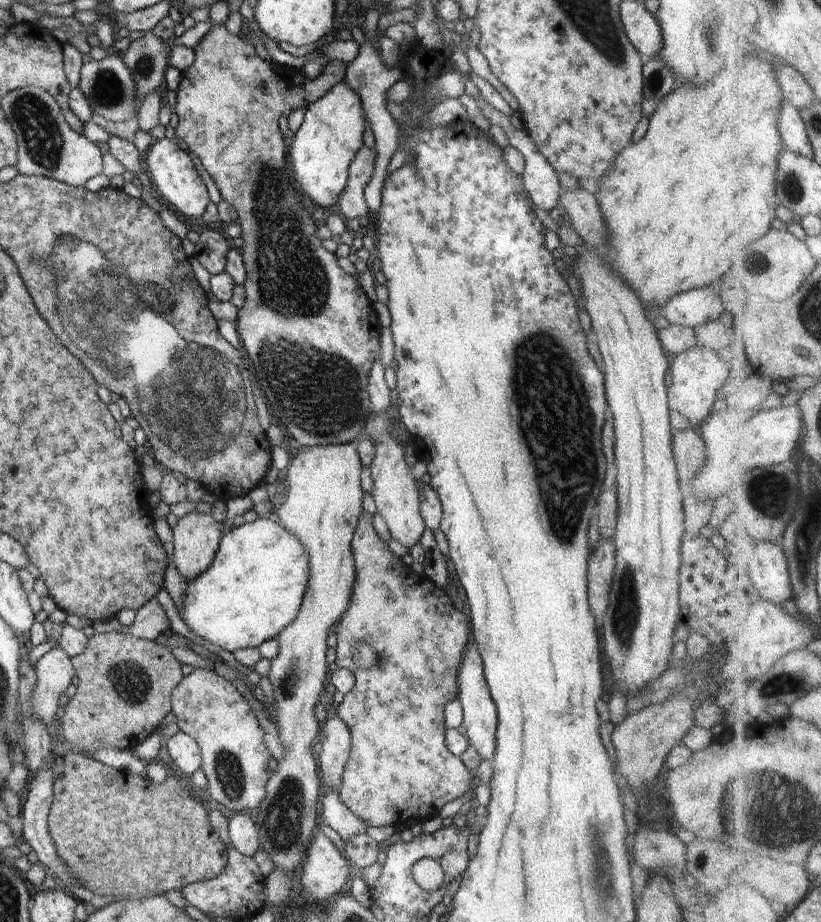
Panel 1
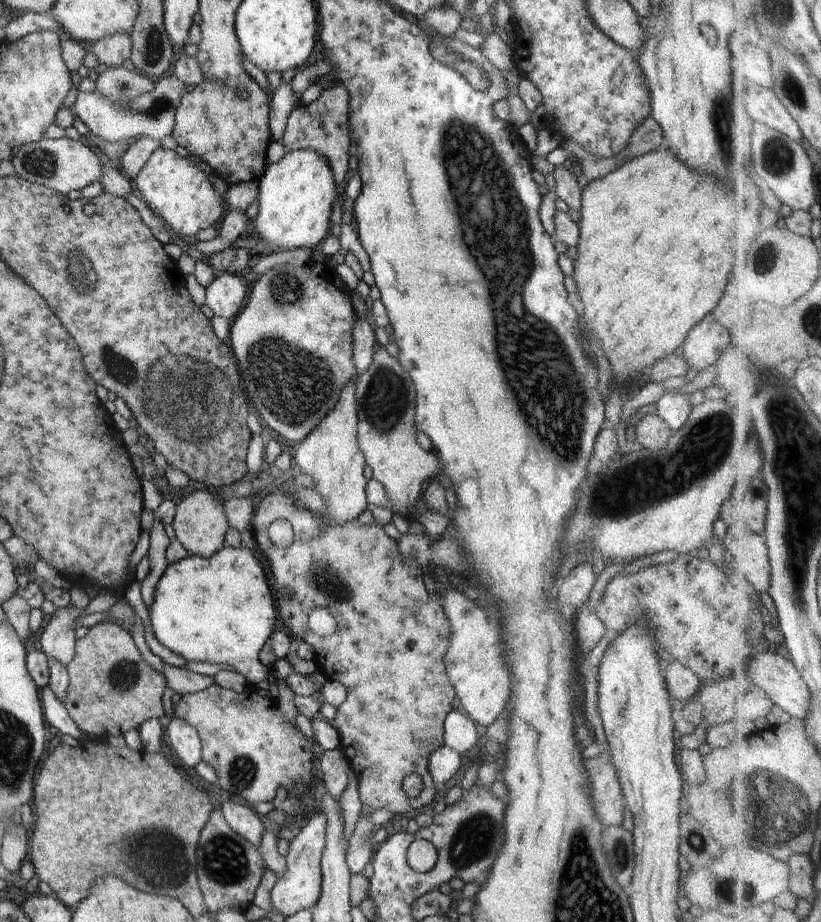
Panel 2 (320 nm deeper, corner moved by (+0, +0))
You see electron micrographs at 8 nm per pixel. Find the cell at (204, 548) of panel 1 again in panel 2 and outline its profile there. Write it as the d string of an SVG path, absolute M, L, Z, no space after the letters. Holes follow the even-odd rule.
M196 489L176 506L175 517L171 524L175 530L177 541L190 555L211 557L226 546L225 534L229 529L223 500L214 491Z

